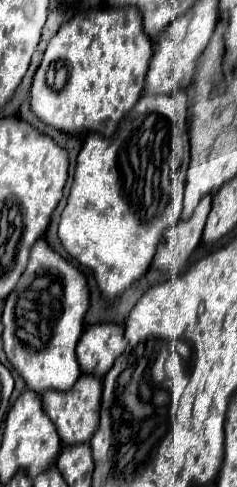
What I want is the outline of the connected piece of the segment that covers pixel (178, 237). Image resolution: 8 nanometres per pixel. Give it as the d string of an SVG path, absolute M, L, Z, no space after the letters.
M205 195L191 219L179 221L177 225L165 231L165 239L159 243L153 259L155 269L169 273L183 273L191 253L201 241L201 233L209 211L211 211L211 195Z

